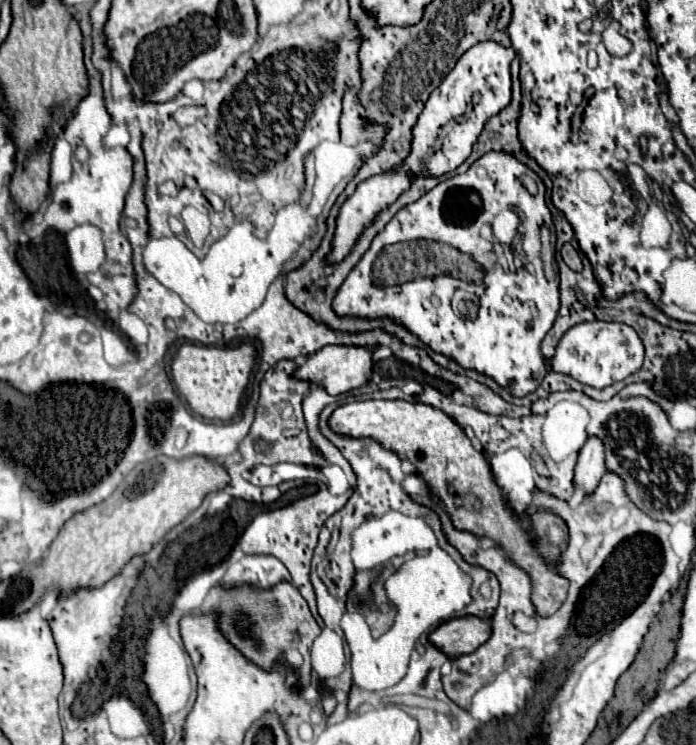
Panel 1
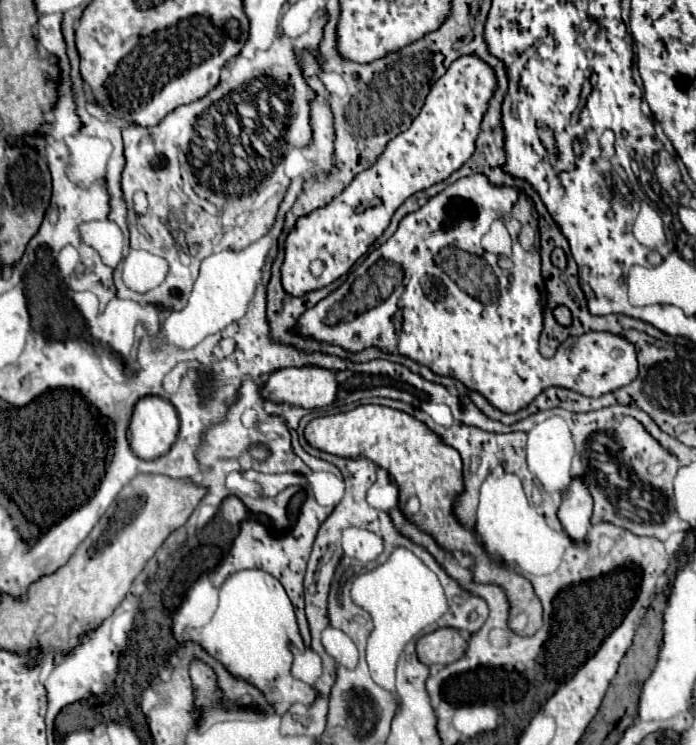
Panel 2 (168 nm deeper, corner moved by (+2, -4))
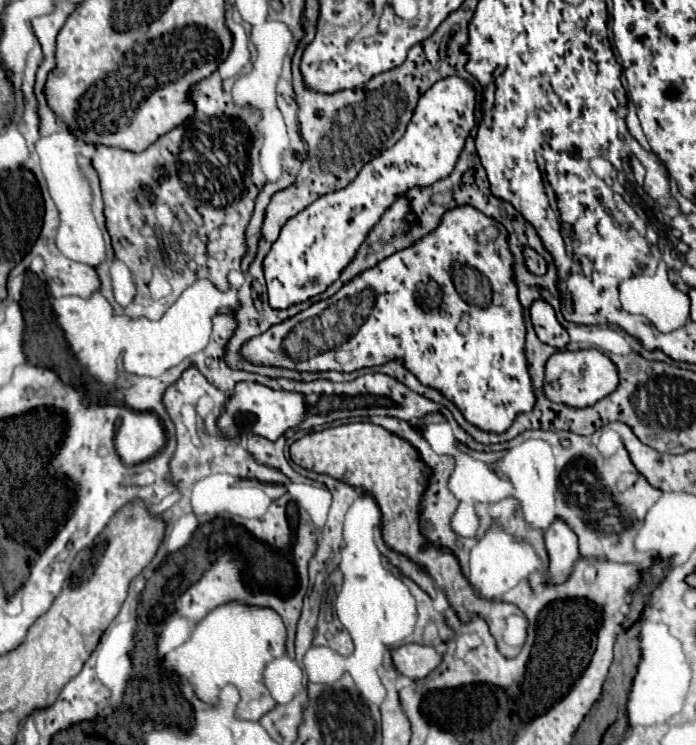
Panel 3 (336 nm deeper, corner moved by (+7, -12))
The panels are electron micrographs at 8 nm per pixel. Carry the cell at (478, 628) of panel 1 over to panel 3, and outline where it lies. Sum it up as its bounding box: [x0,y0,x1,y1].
[392,644,442,680]

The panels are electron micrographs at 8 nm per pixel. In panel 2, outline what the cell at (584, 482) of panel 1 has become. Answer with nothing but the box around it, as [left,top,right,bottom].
[559,476,593,540]

